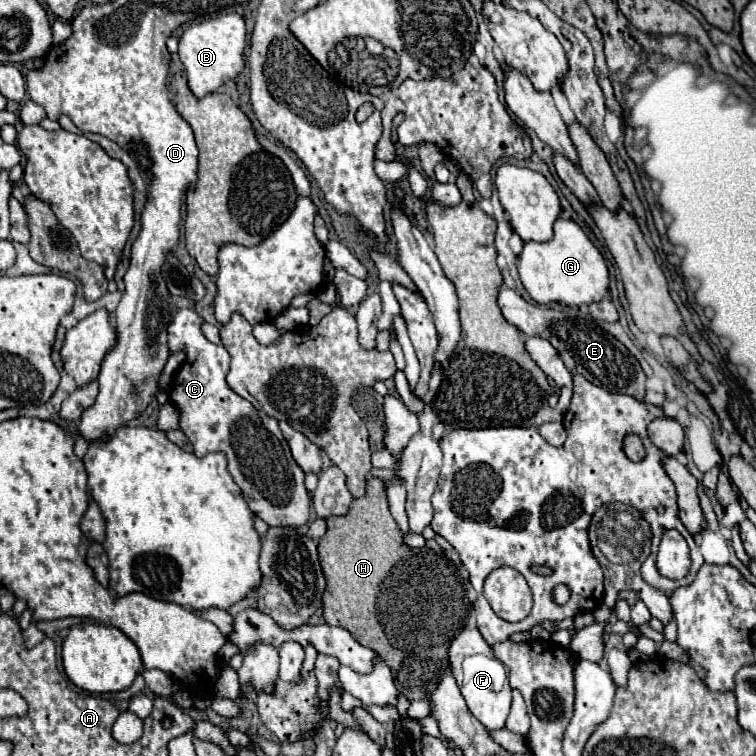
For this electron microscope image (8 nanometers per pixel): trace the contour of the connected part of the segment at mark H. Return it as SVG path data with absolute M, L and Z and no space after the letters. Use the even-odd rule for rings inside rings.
M368 478L366 496L352 502L348 514L326 518L328 530L318 542L320 566L326 576L326 592L322 596L324 602L324 620L332 626L342 626L356 636L360 644L378 652L378 656L390 666L394 680L400 674L402 662L402 694L408 700L424 700L428 698L442 674L448 670L448 648L452 640L466 626L466 588L460 584L460 574L454 564L442 552L410 548L406 546L398 524L394 522L388 500L386 500L386 482L378 478Z

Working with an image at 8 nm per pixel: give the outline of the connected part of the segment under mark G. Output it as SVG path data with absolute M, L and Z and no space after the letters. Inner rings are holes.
M562 218L554 224L552 240L524 244L524 250L518 256L518 272L524 288L538 304L560 302L566 306L580 306L600 302L610 286L610 274L598 248L576 222Z

